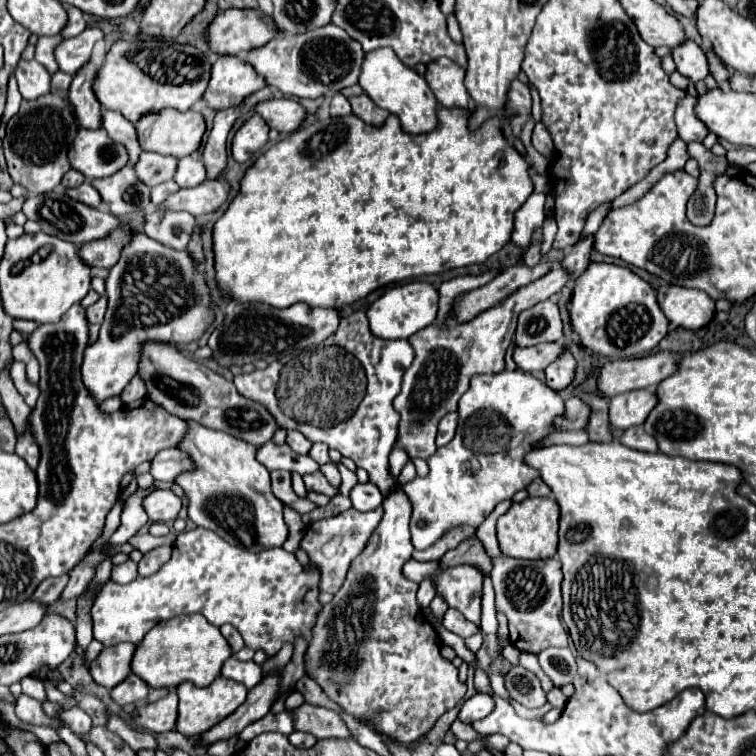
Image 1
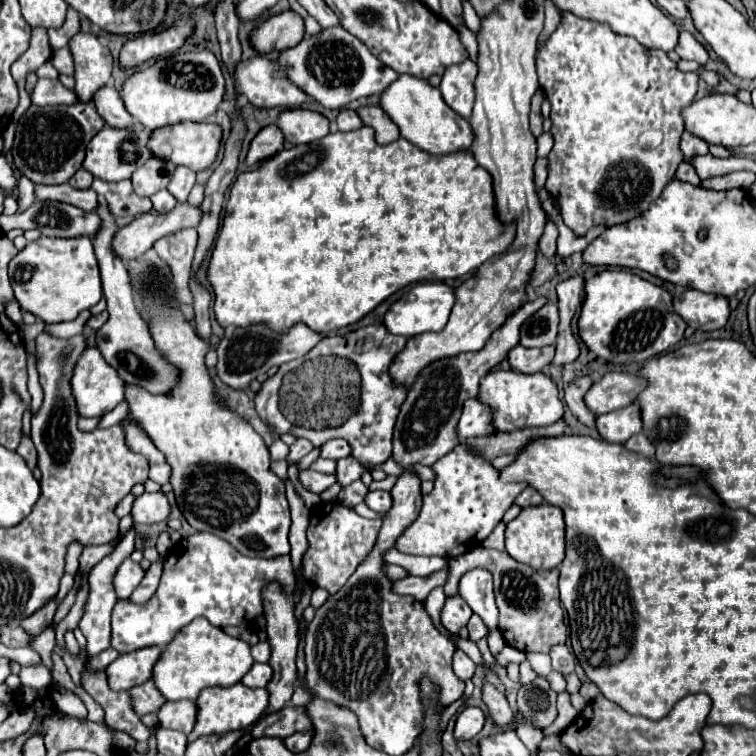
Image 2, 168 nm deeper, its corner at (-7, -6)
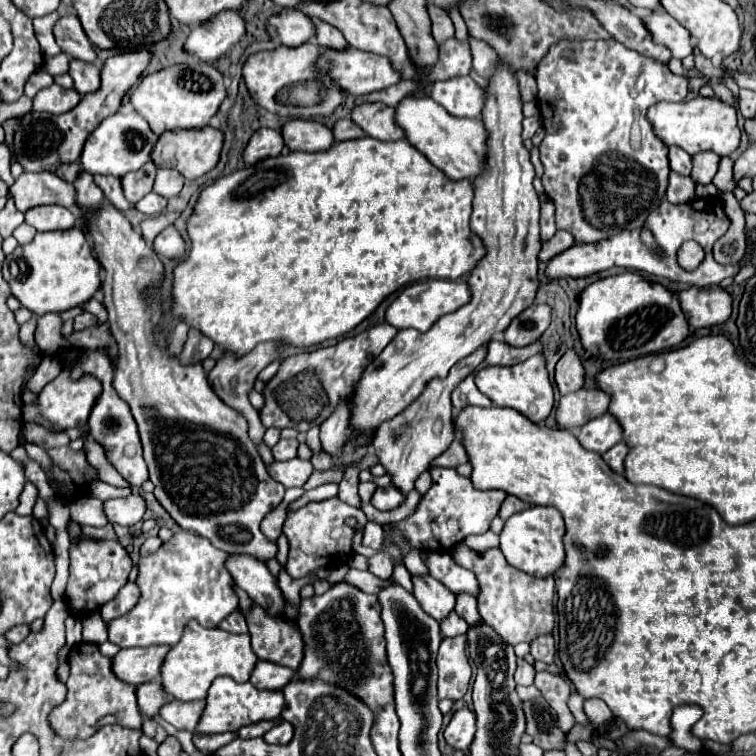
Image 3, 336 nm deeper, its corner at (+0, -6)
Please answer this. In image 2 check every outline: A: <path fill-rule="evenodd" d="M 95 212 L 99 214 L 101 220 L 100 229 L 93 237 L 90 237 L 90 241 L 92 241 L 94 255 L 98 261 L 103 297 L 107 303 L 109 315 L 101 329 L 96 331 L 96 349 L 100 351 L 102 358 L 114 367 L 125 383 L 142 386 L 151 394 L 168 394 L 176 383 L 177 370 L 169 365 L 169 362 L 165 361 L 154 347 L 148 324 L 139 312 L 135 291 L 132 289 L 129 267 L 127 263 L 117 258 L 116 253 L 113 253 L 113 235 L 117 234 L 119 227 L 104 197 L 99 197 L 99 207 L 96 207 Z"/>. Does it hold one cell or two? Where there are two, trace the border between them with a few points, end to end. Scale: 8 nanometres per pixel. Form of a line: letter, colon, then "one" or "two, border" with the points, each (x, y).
A: one

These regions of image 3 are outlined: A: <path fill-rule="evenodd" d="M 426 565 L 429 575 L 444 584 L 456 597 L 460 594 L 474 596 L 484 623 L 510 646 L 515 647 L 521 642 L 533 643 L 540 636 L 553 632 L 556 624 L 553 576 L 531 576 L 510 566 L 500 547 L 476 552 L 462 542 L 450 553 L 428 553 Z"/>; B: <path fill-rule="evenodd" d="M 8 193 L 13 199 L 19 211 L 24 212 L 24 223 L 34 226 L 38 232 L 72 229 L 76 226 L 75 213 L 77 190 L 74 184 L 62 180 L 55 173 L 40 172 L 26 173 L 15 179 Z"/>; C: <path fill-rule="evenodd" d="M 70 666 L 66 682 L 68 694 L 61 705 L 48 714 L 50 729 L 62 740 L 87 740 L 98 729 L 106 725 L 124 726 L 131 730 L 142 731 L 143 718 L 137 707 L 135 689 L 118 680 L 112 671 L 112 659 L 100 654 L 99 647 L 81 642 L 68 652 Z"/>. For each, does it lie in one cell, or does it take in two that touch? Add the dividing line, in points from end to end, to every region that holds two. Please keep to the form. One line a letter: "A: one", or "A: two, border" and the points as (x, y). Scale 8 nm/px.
A: two, border (450, 553), (450, 557), (456, 563), (468, 569), (476, 577), (479, 585), (476, 599)
B: two, border (74, 210), (59, 204), (40, 204), (30, 207), (24, 213)
C: one

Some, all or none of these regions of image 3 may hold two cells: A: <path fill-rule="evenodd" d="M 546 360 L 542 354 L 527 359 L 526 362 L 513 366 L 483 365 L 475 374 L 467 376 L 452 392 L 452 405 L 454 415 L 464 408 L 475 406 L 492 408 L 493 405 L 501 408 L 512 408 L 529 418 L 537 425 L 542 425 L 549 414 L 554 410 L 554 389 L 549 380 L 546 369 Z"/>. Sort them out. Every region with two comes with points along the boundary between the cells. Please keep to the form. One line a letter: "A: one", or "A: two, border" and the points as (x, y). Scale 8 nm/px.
A: two, border (474, 374), (474, 384), (494, 404)

